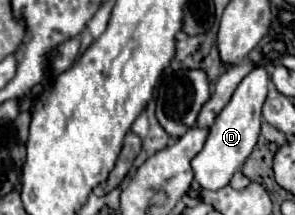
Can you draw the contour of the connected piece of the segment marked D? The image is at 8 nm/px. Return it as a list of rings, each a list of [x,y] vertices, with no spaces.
[[[257,66],[243,78],[231,102],[217,116],[215,124],[209,130],[203,150],[191,162],[195,170],[195,182],[199,188],[219,190],[229,186],[233,174],[243,168],[243,164],[255,150],[261,132],[261,108],[263,108],[263,100],[267,100],[267,84],[269,84],[269,74],[265,72],[263,66]]]

